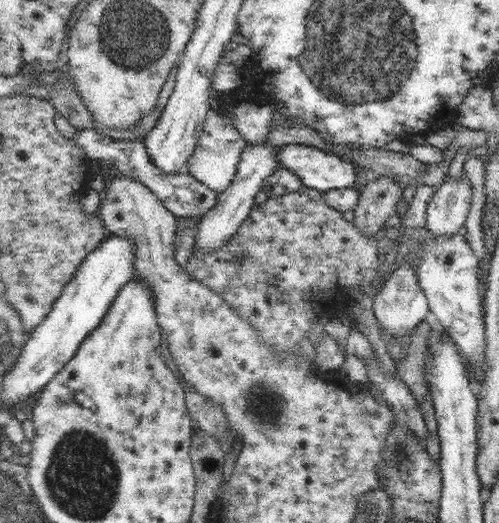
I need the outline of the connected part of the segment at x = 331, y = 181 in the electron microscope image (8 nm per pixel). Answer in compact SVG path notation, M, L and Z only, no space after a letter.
M285 145L279 149L281 165L303 181L305 187L323 193L333 189L355 189L357 165L339 155L309 145Z

